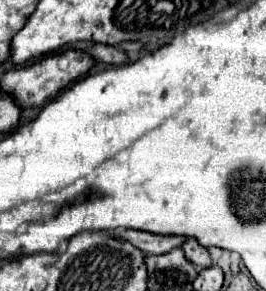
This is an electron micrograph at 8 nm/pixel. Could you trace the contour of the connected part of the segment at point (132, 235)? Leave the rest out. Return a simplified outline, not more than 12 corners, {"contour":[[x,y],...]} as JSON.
{"contour":[[117,230],[147,254],[165,254],[185,242],[183,236]]}

